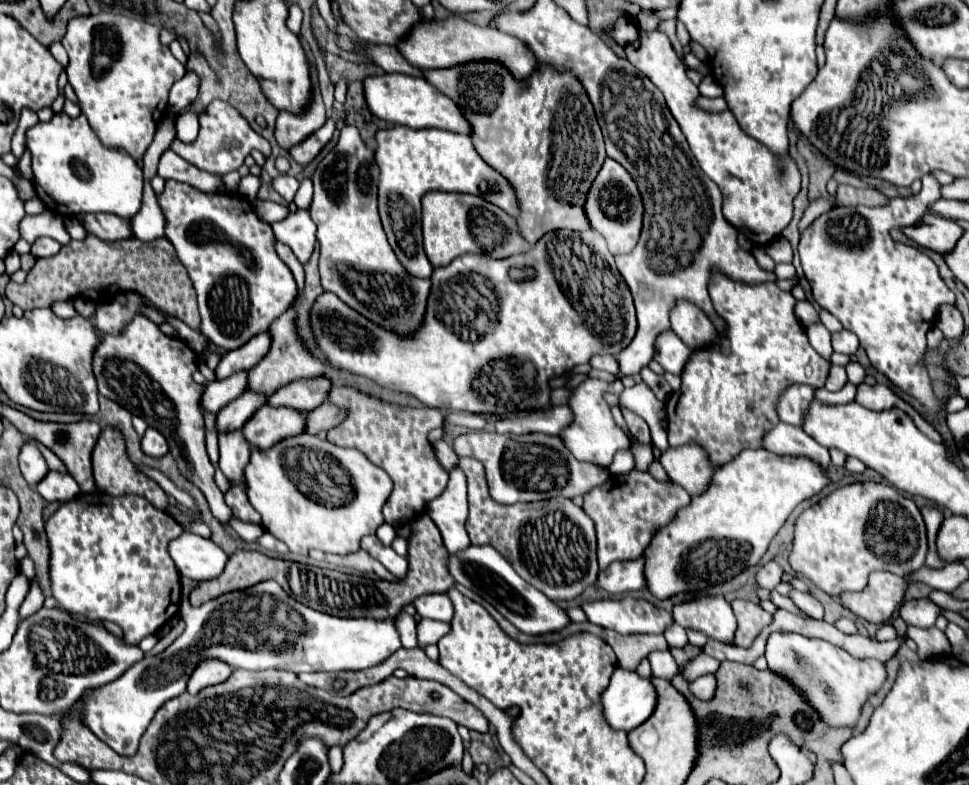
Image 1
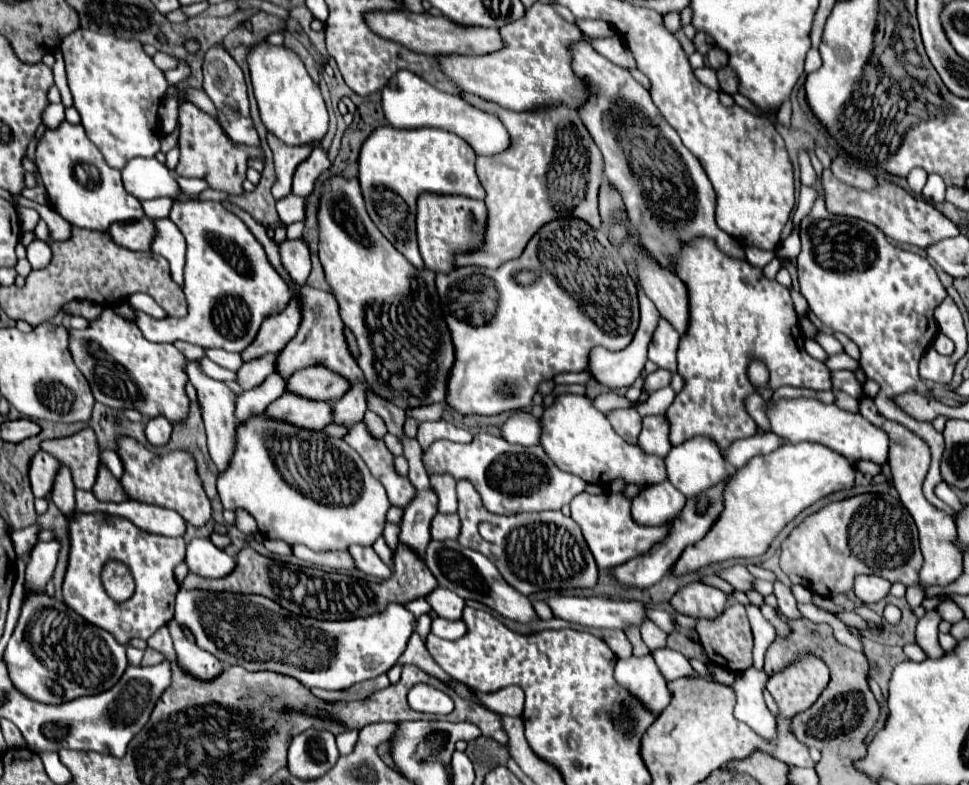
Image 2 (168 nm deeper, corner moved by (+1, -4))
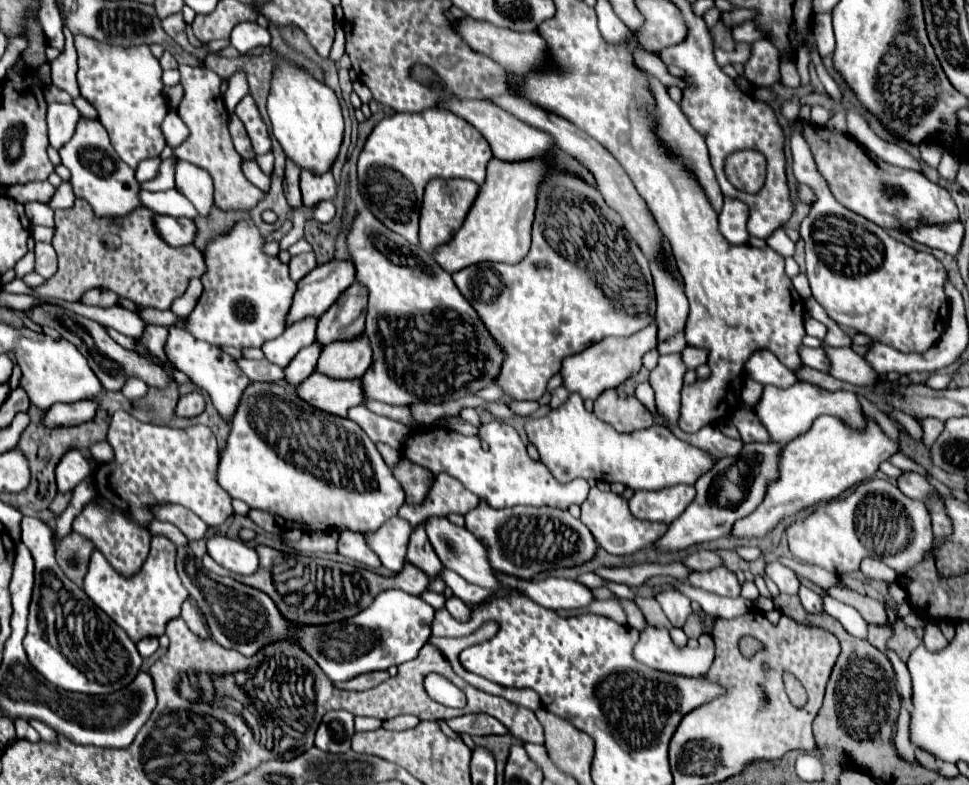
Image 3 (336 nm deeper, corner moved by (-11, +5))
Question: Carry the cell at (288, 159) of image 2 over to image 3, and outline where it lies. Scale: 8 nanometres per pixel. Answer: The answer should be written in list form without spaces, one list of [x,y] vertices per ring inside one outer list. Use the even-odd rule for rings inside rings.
[[[286,160],[284,194],[286,194],[288,204],[290,204],[292,208],[298,208],[298,206],[302,204],[302,194],[300,194],[300,168],[298,168],[292,160]]]

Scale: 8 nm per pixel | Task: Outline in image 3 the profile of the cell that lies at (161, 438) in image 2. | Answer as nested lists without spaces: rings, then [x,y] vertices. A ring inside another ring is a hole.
[[[192,392],[192,394],[188,394],[188,396],[184,396],[184,398],[178,400],[174,412],[180,418],[194,418],[202,410],[204,410],[204,398],[198,392]]]

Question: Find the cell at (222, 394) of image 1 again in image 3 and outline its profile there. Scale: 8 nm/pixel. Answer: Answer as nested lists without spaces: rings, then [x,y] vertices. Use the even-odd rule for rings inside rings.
[[[306,318],[302,322],[288,326],[284,330],[284,334],[280,334],[278,338],[274,338],[262,346],[264,358],[276,366],[282,366],[282,368],[288,366],[290,360],[302,348],[306,348],[314,342],[314,322],[318,322],[318,318]]]

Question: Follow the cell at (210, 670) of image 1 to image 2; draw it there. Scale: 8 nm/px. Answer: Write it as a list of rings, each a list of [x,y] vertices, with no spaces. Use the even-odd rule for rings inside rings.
[[[170,621],[168,623],[170,635],[174,639],[174,649],[178,653],[178,663],[182,665],[184,671],[188,671],[190,675],[198,677],[198,679],[214,679],[224,665],[214,659],[214,655],[210,655],[208,651],[202,651],[194,641],[190,641],[184,633],[184,627],[178,621]]]

